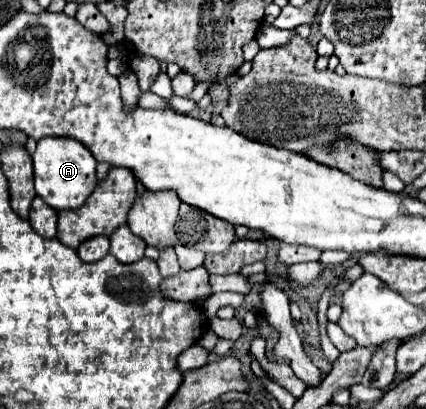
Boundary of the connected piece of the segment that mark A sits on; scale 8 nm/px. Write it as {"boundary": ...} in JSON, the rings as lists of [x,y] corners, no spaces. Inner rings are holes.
{"boundary":[[[46,137],[40,139],[34,151],[34,185],[36,193],[52,209],[76,209],[94,191],[96,185],[96,159],[76,139],[68,137]]]}

